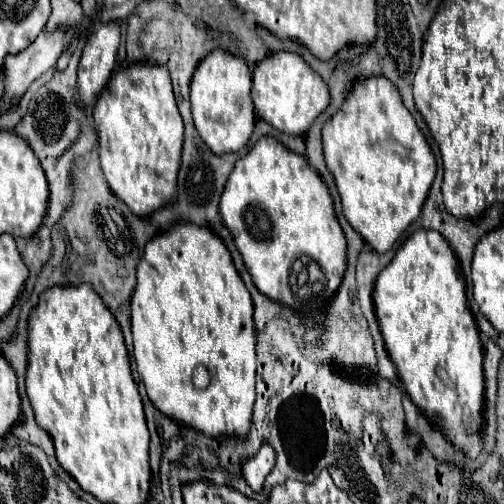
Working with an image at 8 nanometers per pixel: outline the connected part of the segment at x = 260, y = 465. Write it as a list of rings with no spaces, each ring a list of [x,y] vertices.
[[[264,443],[254,457],[244,459],[244,463],[242,463],[242,475],[244,475],[246,483],[248,483],[254,491],[260,491],[266,475],[272,471],[274,463],[276,463],[274,449],[272,449],[268,443]]]

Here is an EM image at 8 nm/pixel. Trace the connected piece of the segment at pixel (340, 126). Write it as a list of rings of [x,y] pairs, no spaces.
[[[384,75],[356,79],[340,111],[324,123],[322,145],[348,223],[372,249],[386,253],[418,219],[436,175],[436,157],[404,107],[400,89]]]

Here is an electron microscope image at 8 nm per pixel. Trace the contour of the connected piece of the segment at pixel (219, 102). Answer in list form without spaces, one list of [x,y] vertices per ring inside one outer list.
[[[224,49],[210,51],[196,67],[190,81],[190,103],[194,125],[204,143],[216,153],[234,153],[246,147],[254,129],[254,105],[250,99],[252,73],[244,59],[234,57]]]

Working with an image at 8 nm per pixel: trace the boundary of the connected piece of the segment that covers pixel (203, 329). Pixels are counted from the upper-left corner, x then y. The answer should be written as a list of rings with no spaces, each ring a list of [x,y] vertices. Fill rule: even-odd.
[[[180,221],[174,227],[170,227],[168,231],[152,237],[146,243],[146,251],[142,261],[138,263],[136,269],[136,287],[134,287],[134,295],[132,295],[132,303],[130,303],[130,311],[132,311],[132,335],[134,335],[134,359],[138,365],[138,375],[146,387],[146,393],[150,397],[150,401],[168,417],[172,417],[174,421],[186,423],[198,431],[202,431],[204,435],[210,437],[220,437],[220,435],[234,435],[234,437],[246,437],[248,429],[250,429],[250,419],[252,419],[252,407],[254,407],[254,375],[256,375],[256,329],[254,329],[254,321],[252,321],[252,299],[250,293],[244,285],[244,281],[240,279],[232,255],[228,251],[228,247],[224,245],[224,241],[214,235],[208,227],[200,227],[194,225],[192,221]],[[198,367],[206,367],[208,375],[210,375],[210,383],[204,389],[198,389],[194,385],[194,371]]]

